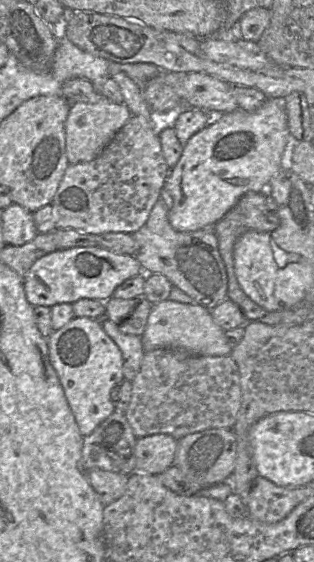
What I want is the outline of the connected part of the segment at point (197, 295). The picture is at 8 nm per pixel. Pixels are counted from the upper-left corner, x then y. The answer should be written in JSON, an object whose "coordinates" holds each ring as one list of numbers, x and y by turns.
{"coordinates":[[162,190,146,223,131,234,136,243,134,257,144,274,162,274,173,286,210,311,227,299,227,273,218,250,217,237,213,227,193,232,174,230,168,220,171,206,171,197]]}

